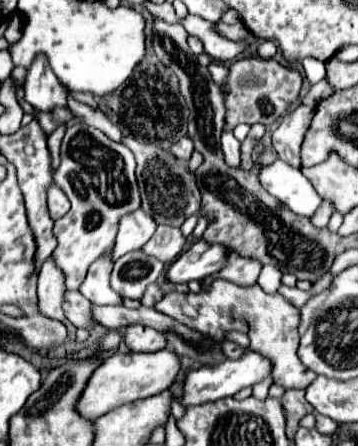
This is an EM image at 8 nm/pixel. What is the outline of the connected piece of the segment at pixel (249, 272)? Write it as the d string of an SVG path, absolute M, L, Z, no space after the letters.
M229 250L227 252L227 264L225 264L225 268L219 270L219 272L215 272L213 276L207 276L201 282L201 286L209 288L211 282L217 280L217 278L223 278L223 280L229 280L229 282L257 282L259 272L261 272L259 260L255 260L255 258L243 258L237 252Z

